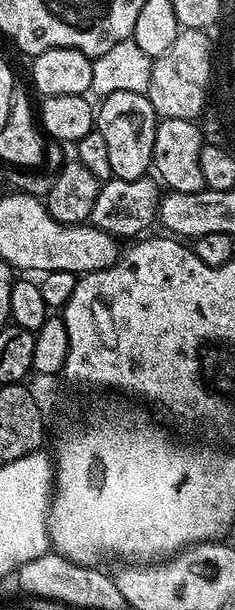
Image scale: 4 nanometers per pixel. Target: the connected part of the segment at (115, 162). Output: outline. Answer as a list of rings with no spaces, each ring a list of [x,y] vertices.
[[[109,93],[98,100],[97,110],[95,112],[95,130],[99,131],[101,133],[101,138],[105,140],[105,149],[109,152],[109,169],[111,170],[114,178],[124,179],[125,181],[133,181],[134,179],[144,178],[144,176],[152,170],[151,158],[153,157],[153,137],[157,133],[158,124],[159,119],[157,118],[153,105],[149,101],[149,97],[147,95],[142,95],[141,93]]]

